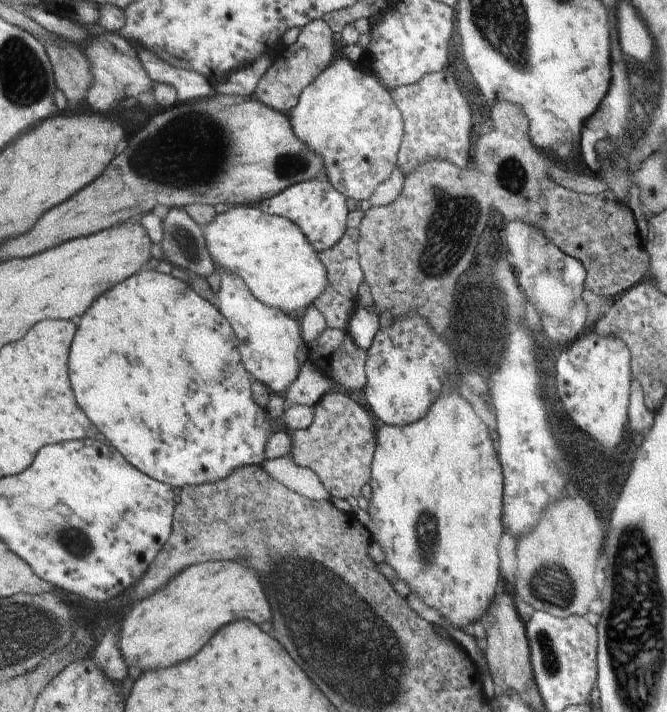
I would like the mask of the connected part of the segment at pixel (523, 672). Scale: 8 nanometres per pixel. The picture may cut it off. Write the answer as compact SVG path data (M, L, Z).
M502 593L491 606L495 608L493 624L485 630L486 635L482 642L482 648L487 662L487 672L494 686L494 694L495 696L503 695L510 691L524 695L525 688L531 684L533 679L530 654L527 650L528 640L525 640L527 632L523 632L523 624L519 622L519 618L513 610L513 602L508 595Z

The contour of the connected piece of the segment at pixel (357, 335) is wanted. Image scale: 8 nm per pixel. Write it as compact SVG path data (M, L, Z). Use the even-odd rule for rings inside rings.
M358 304L356 313L353 314L347 332L351 334L353 340L362 348L368 351L374 342L374 338L380 329L379 314L374 305L367 310L364 305Z

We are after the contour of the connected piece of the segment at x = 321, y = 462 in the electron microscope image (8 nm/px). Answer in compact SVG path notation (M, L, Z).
M342 389L328 392L320 403L314 406L314 413L314 423L309 428L289 431L293 441L291 454L293 460L302 467L316 472L332 496L345 499L347 496L356 498L359 494L362 495L365 484L369 484L372 480L372 464L378 445L375 422L371 414L361 404L357 404L353 398L349 398L349 393Z

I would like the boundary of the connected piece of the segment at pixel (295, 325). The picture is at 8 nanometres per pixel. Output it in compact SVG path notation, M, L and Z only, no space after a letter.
M217 267L217 271L221 280L217 293L220 304L217 307L229 319L239 337L244 365L253 377L266 384L274 394L285 396L302 369L295 356L301 342L304 342L302 326L281 309L261 302L240 276L220 267Z

